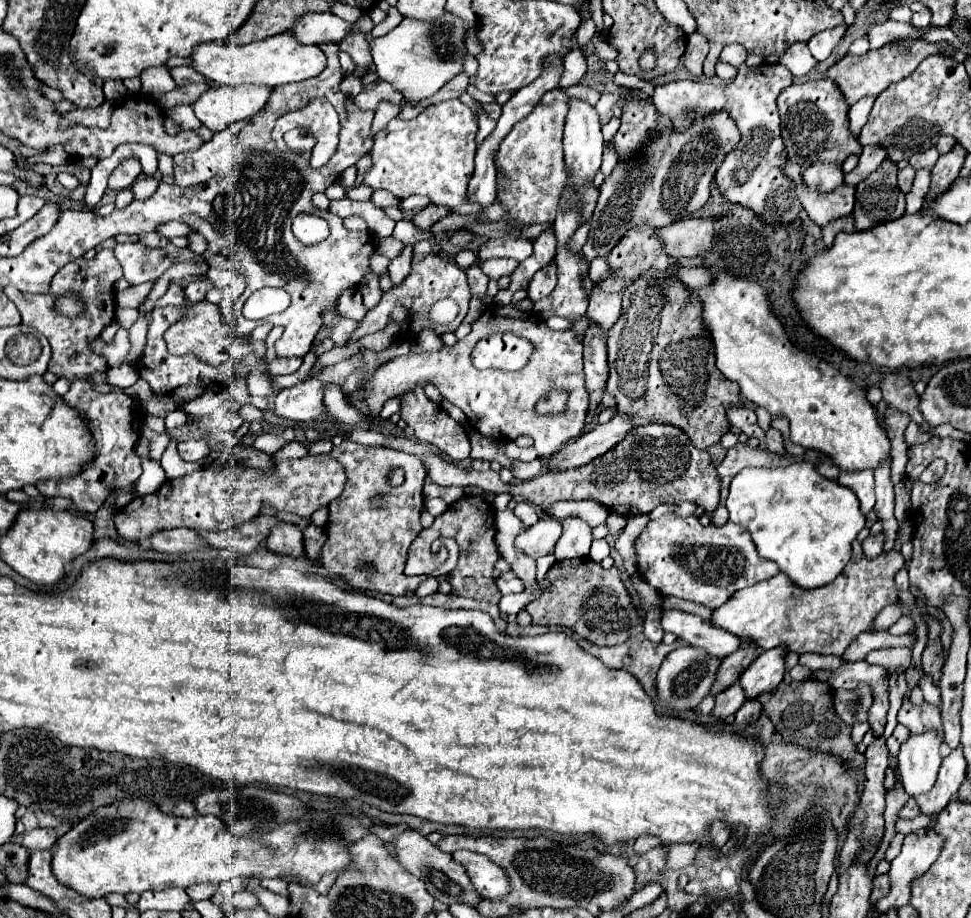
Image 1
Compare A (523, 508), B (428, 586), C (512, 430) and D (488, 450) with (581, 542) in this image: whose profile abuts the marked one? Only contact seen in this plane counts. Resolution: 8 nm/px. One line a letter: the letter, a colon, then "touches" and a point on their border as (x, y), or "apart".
A: apart
B: apart
C: apart
D: apart

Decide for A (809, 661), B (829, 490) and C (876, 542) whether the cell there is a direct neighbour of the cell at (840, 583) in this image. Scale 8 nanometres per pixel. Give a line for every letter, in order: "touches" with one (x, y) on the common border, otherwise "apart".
A: touches (820, 654)
B: touches (823, 584)
C: touches (866, 555)

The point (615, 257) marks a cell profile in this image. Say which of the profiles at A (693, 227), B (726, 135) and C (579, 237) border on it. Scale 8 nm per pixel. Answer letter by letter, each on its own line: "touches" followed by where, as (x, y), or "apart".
A: touches (663, 244)
B: touches (624, 233)
C: apart

